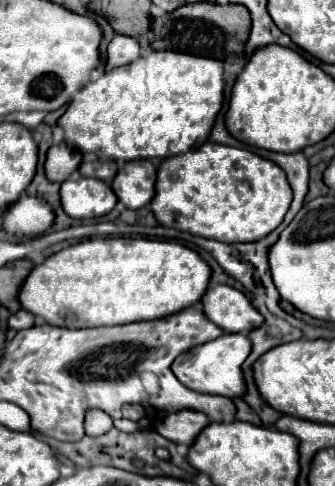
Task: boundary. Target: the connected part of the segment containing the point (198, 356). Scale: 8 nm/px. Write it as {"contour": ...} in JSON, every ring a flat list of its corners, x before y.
{"contour":[[243,333,235,335,221,335,215,341,209,341,205,345,199,345,197,349,191,349,189,353,183,353,173,363,175,377,189,389,197,393,209,393,209,395,223,395,229,399,243,397,247,393,245,377,243,377,243,363,251,355,249,337]]}

